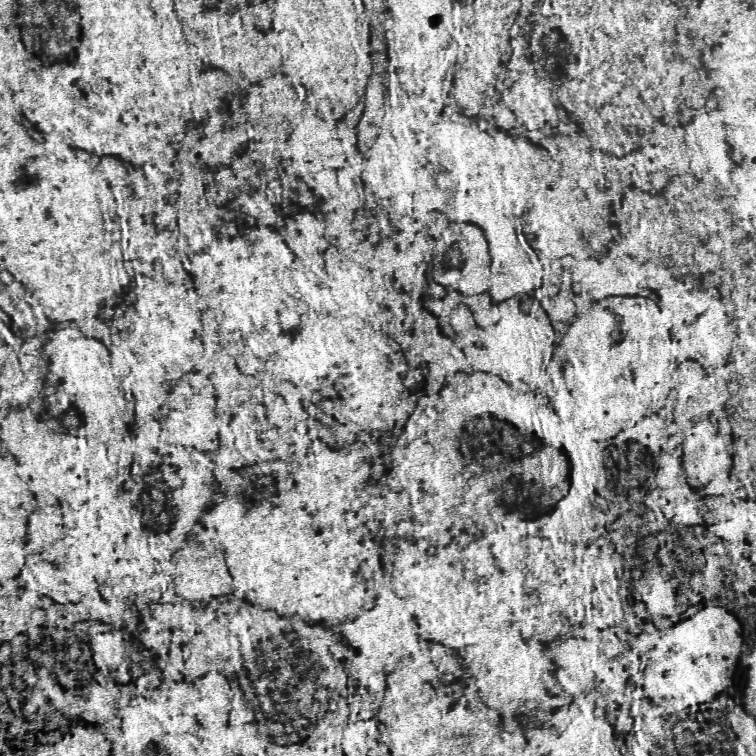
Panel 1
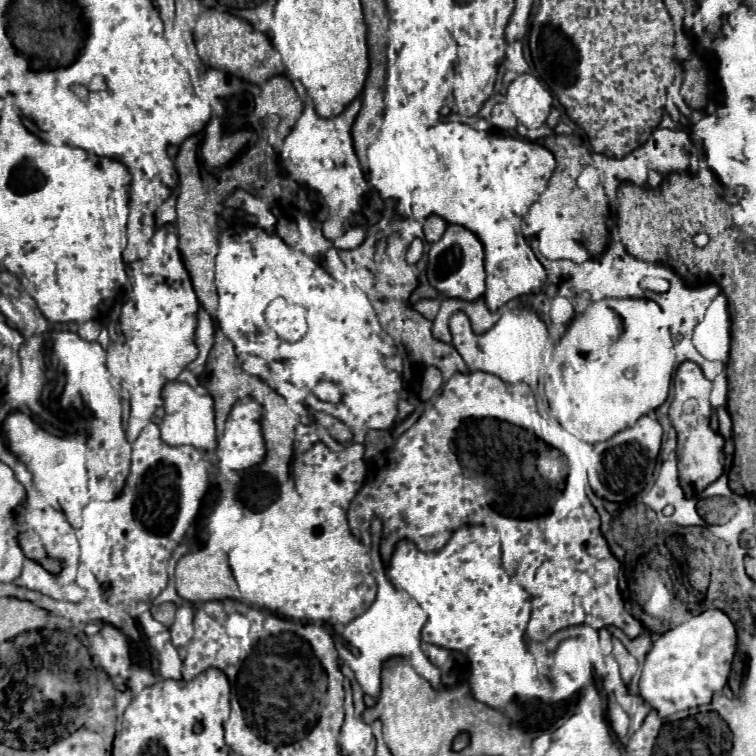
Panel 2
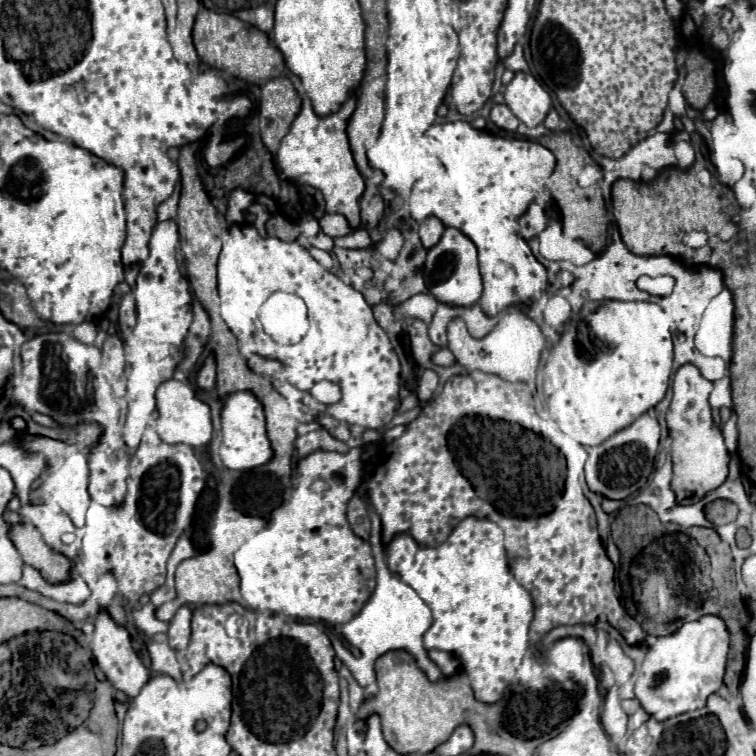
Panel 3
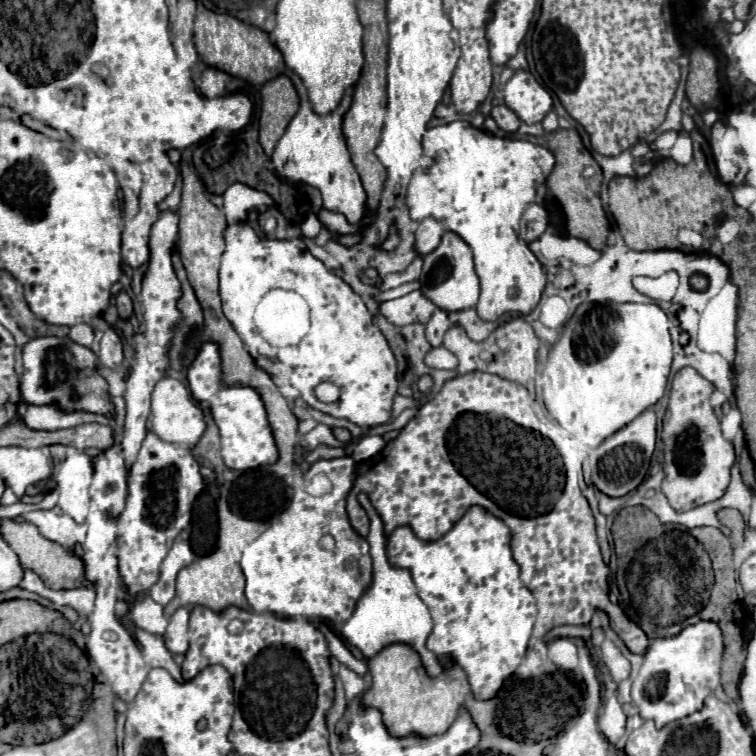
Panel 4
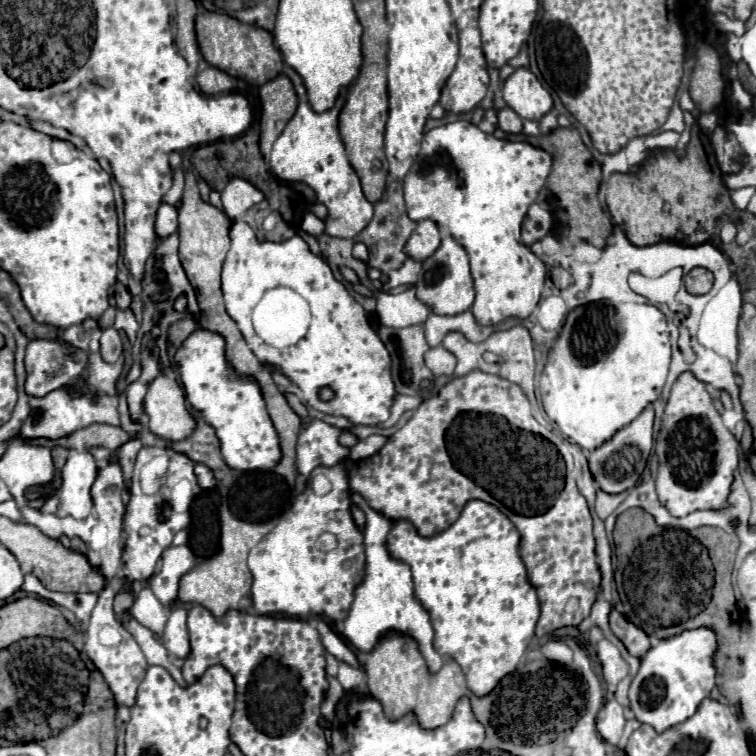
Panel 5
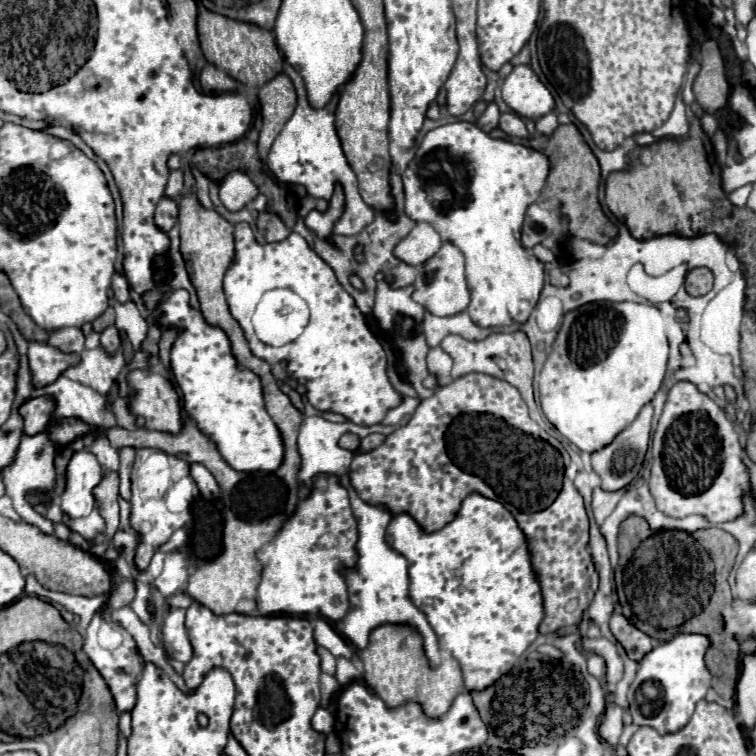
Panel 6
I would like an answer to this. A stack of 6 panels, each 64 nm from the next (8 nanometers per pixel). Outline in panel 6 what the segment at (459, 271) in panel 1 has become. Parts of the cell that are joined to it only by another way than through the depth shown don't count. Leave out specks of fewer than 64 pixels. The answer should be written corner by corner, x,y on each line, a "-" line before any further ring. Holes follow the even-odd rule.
444,242
442,248
428,262
422,264
420,274
414,282
412,298
414,298
414,302
418,302
420,306
424,306
428,312
432,312
436,316
452,316
452,314
468,308
470,292
468,292
468,284
466,284
466,276
464,276
464,256
454,244

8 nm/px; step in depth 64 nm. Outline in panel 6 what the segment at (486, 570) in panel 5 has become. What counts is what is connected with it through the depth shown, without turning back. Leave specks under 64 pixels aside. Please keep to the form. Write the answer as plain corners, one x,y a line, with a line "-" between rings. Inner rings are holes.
472,492
464,498
456,518
436,532
424,532
410,514
402,512
392,516
386,540
408,560
410,600
426,614
440,640
440,648
452,652
460,662
466,690
484,690
494,684
536,640
538,626
544,618
542,590
530,562
528,540
504,504

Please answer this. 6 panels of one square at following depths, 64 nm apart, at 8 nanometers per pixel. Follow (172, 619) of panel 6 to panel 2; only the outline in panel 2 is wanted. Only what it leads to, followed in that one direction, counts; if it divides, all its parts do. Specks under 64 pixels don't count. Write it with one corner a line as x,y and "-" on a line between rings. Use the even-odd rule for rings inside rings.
186,604
180,606
176,612
176,618
174,618
174,624
170,626
170,636
172,636
170,640
176,648
182,648
192,640
192,636
194,636
192,620
194,620
194,610

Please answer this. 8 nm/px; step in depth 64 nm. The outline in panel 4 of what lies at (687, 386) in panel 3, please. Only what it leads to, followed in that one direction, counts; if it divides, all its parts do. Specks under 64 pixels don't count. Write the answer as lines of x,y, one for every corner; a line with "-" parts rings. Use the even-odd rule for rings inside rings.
682,368
672,380
670,400
662,420
662,492
676,512
686,512
722,498
730,484
730,468
736,462
736,452
732,442
722,436
720,422
710,406
712,392
712,384
708,384
708,380
704,380
694,368

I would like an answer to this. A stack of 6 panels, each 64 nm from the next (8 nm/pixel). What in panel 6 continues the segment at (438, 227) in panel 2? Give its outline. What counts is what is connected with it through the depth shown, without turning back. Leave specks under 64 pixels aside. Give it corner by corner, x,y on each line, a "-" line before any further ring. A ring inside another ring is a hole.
418,222
412,232
396,244
394,256
408,266
422,266
438,252
440,244
440,236
430,224

